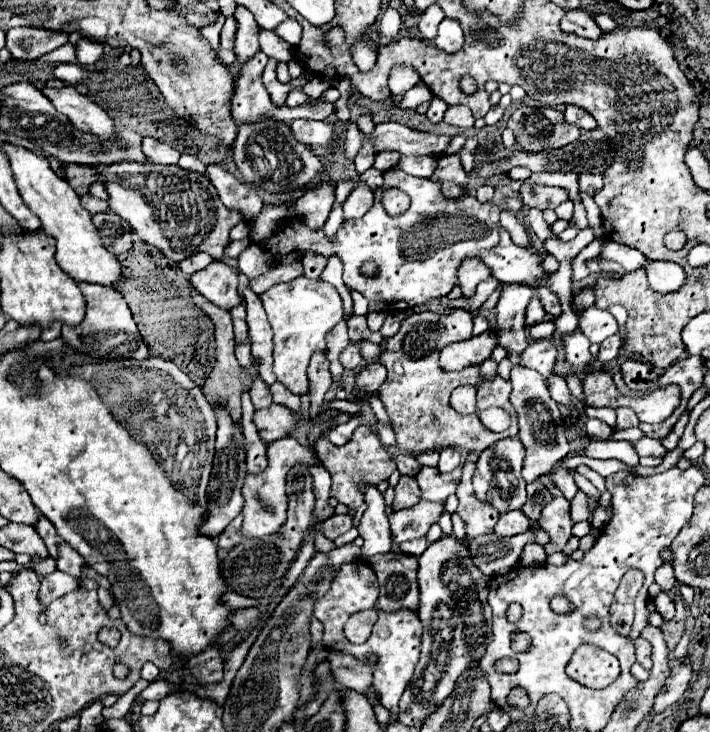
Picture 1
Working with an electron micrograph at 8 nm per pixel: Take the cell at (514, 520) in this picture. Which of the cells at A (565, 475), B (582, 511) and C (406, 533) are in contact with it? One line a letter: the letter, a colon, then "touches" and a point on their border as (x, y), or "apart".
A: apart
B: apart
C: apart

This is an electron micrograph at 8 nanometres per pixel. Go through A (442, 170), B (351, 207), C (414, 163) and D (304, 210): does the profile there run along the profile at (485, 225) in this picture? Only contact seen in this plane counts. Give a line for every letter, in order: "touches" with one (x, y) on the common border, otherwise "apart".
A: touches (435, 181)
B: touches (367, 211)
C: touches (420, 177)
D: touches (308, 225)

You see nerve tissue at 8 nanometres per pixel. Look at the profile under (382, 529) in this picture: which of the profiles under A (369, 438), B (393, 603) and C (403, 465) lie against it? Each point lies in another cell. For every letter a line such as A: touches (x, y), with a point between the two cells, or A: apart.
A: touches (362, 488)
B: touches (380, 554)
C: apart

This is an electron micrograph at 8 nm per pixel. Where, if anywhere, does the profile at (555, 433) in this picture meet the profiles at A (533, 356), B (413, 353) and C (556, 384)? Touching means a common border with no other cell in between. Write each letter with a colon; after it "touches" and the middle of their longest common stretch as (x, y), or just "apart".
A: touches (533, 370)
B: touches (513, 408)
C: touches (550, 394)

